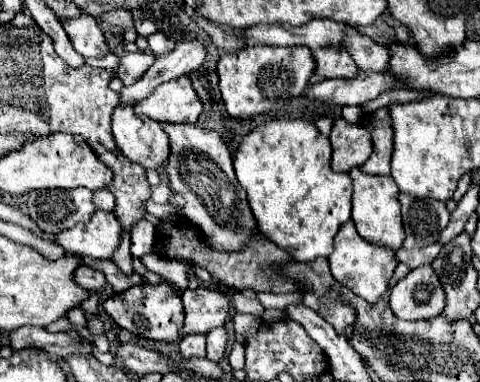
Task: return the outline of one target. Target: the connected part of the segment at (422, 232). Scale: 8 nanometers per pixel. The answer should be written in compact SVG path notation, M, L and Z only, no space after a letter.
M399 192L399 202L407 234L403 248L435 244L441 230L449 224L449 210L445 204L433 198L415 198L405 192Z

